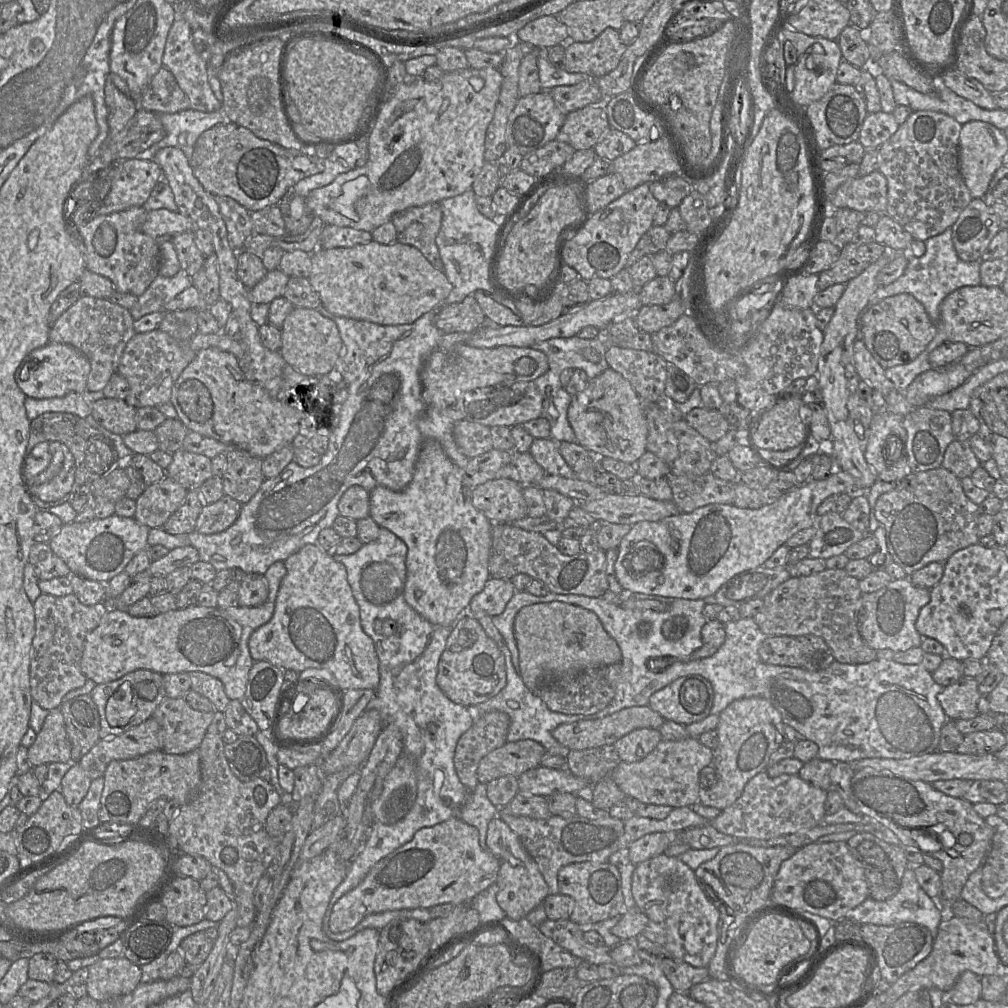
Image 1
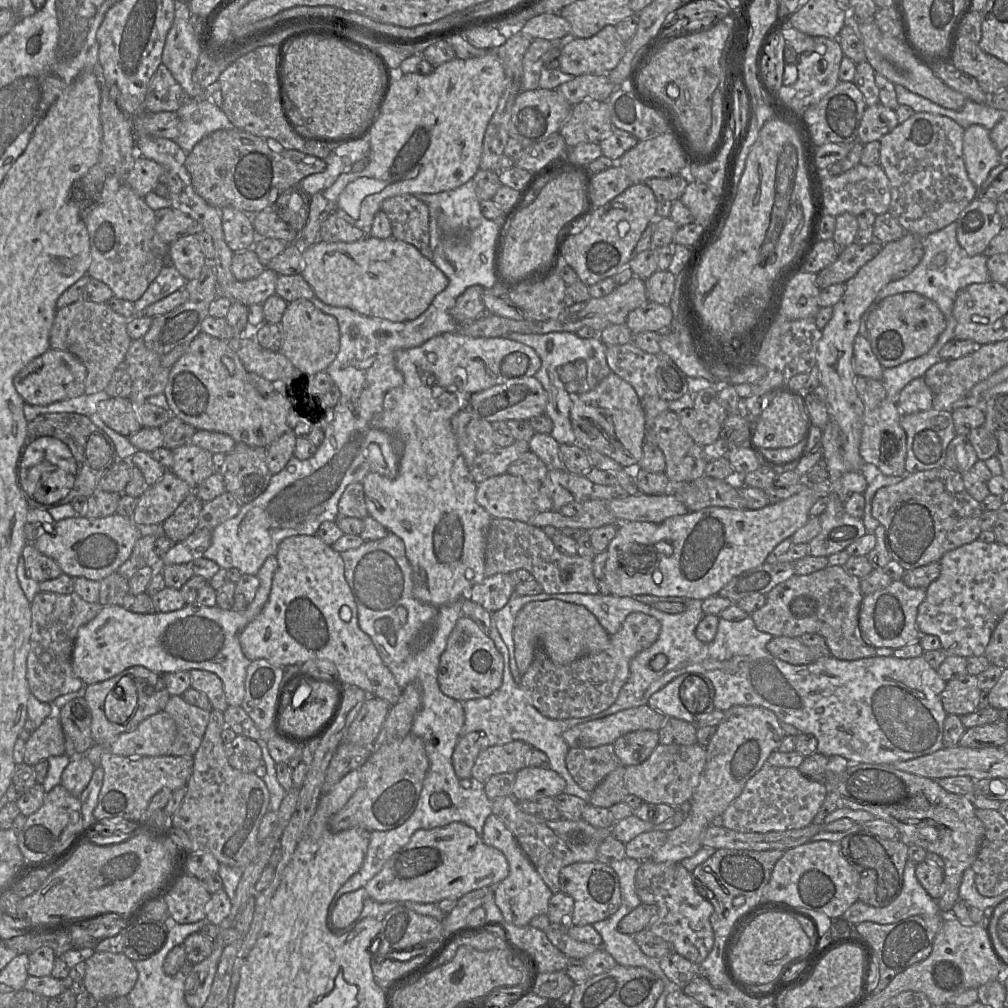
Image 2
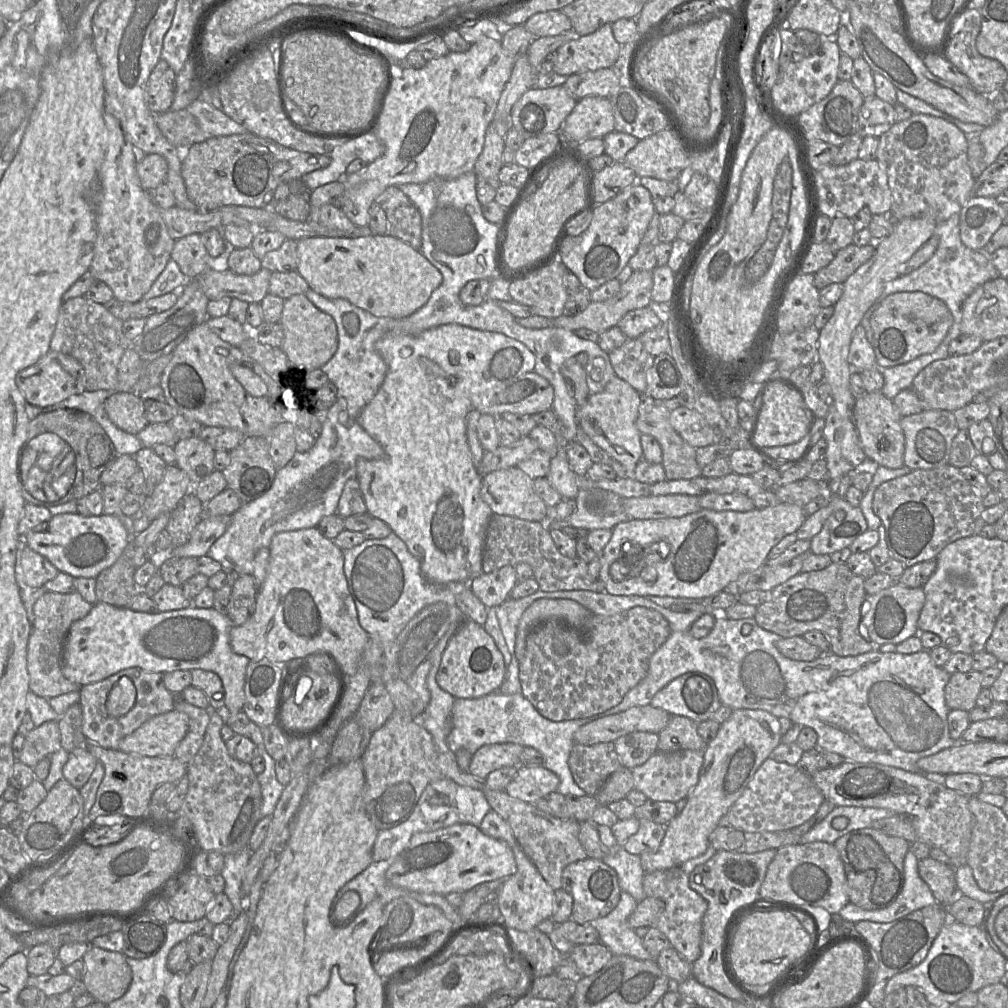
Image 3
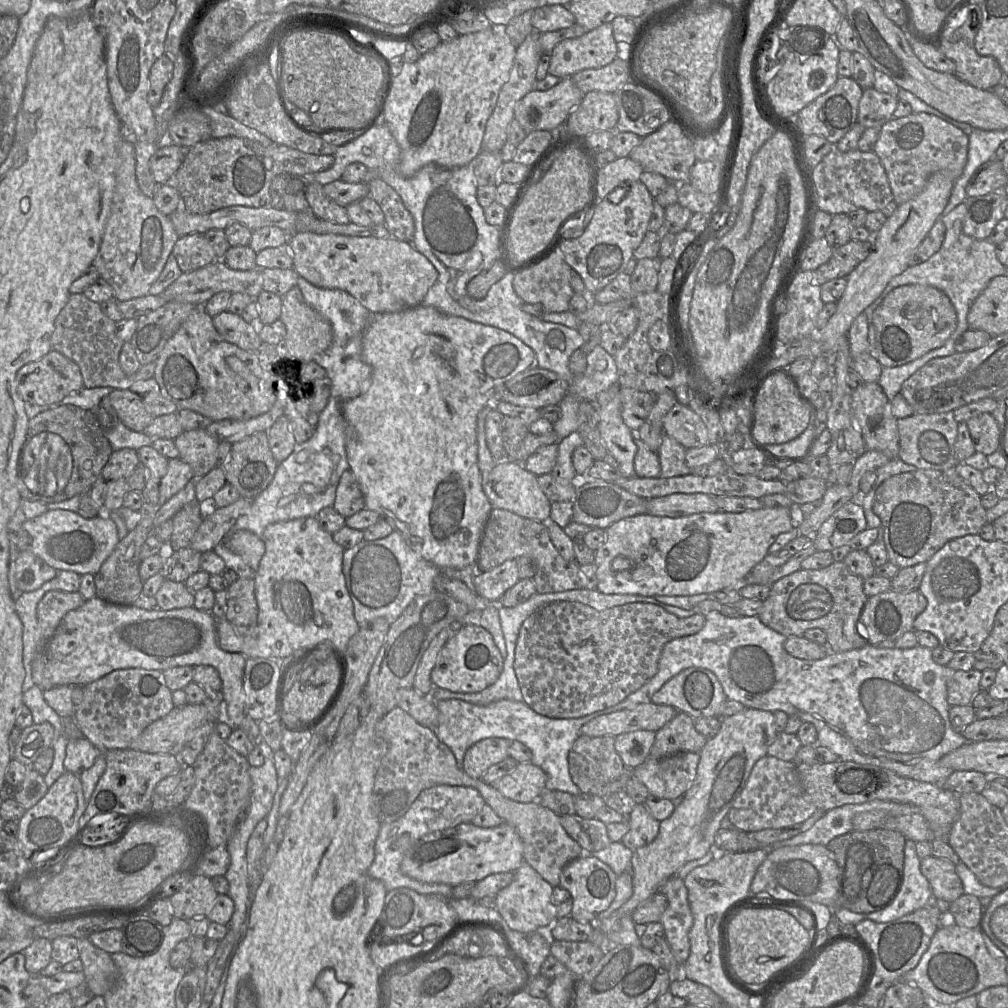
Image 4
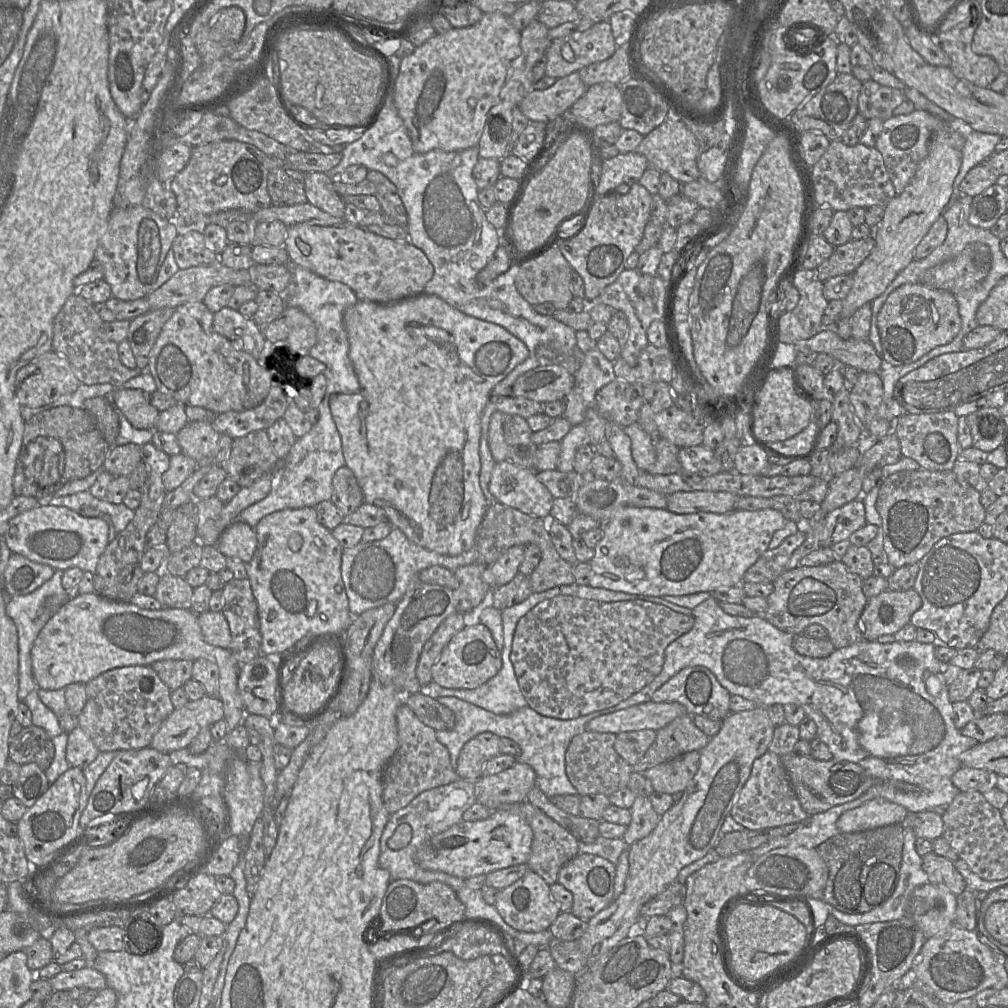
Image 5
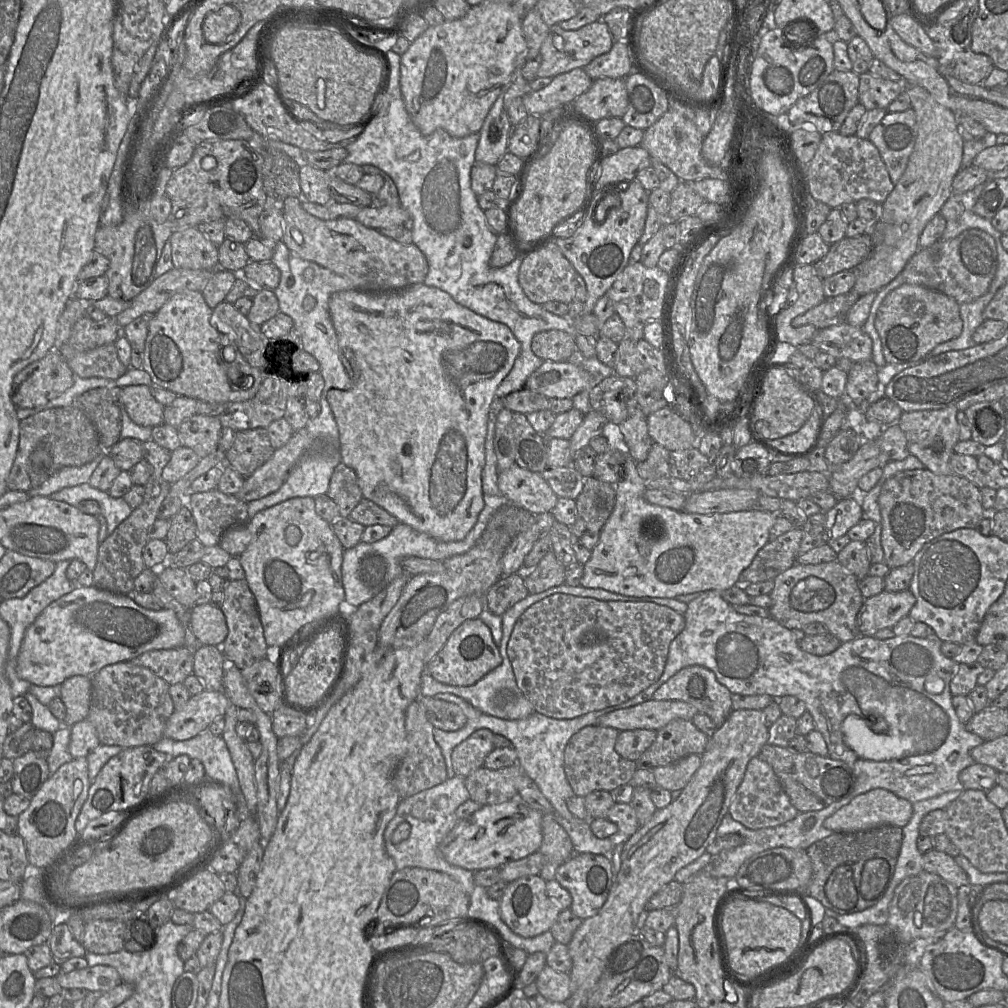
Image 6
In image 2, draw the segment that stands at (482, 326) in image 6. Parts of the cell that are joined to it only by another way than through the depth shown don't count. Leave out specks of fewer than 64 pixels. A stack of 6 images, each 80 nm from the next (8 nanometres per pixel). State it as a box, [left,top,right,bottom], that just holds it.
[361,332,541,608]

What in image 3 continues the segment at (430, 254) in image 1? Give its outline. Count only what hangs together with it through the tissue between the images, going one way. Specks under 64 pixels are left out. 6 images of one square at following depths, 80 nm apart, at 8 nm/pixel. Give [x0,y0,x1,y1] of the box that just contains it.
[375,186,422,251]

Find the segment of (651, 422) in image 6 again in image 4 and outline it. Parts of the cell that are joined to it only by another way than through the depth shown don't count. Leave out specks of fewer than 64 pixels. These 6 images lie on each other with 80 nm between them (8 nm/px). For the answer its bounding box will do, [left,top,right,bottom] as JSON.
[663,403,709,449]

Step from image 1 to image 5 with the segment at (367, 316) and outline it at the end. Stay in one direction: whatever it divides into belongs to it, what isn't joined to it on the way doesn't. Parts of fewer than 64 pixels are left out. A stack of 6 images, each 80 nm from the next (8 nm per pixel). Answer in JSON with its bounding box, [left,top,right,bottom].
[283,223,434,304]

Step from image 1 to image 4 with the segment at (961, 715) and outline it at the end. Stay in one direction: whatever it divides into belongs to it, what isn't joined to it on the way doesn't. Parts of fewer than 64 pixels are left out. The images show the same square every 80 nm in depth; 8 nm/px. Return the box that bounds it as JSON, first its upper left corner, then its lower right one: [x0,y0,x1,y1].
[947,669,982,706]

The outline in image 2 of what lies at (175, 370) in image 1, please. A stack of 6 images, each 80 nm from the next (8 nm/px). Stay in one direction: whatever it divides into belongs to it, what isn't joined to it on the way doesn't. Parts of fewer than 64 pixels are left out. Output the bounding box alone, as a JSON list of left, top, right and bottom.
[124,338,170,407]

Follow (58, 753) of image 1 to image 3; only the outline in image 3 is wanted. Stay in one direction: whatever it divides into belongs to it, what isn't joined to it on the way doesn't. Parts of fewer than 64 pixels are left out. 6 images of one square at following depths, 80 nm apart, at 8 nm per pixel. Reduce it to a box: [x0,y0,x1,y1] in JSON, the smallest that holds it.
[19,721,62,768]

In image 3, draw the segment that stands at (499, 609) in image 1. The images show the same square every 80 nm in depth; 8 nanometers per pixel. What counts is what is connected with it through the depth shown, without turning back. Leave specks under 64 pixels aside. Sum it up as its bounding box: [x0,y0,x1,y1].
[468,566,517,608]

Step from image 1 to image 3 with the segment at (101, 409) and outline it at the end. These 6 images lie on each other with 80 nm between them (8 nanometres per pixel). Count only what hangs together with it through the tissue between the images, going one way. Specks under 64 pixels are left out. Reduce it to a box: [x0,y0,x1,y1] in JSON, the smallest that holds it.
[104,391,149,435]

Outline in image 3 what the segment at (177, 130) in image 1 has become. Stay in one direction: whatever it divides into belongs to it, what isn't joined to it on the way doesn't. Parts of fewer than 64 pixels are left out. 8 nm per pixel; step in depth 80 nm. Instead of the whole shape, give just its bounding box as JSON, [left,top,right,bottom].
[186,97,249,143]

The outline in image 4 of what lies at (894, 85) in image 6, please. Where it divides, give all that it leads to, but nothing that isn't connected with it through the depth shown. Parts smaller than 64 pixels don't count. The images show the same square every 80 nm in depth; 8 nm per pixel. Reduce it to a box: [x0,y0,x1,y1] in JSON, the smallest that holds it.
[857,87,898,128]

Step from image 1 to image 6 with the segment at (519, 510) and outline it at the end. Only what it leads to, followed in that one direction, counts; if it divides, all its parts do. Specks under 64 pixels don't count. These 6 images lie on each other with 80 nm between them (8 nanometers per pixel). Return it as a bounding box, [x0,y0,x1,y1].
[497,463,559,515]

